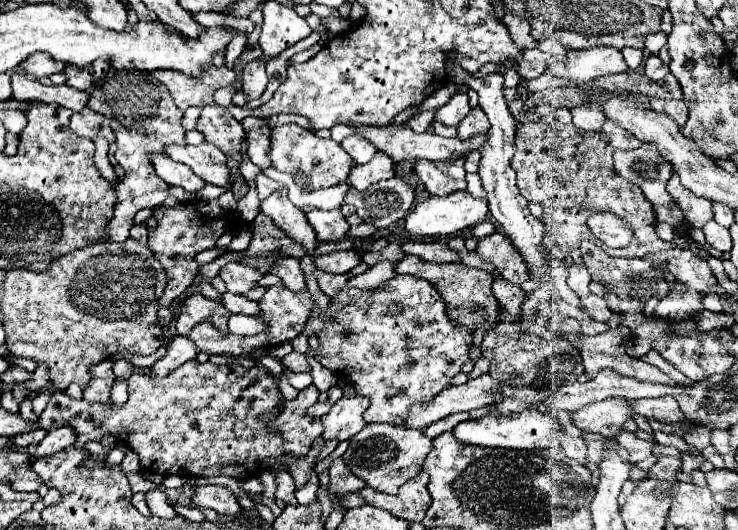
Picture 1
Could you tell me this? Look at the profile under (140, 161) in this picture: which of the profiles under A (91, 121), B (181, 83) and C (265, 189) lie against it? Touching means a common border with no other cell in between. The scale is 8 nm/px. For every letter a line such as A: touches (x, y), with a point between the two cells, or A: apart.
A: touches (105, 116)
B: touches (169, 94)
C: apart

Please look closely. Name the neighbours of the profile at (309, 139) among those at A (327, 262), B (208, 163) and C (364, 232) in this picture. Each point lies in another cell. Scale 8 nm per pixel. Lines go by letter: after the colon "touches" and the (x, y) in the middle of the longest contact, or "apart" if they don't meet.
A: apart
B: apart
C: apart

